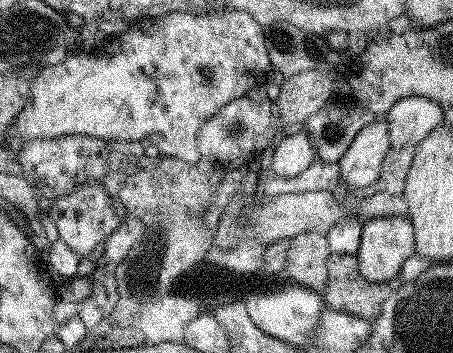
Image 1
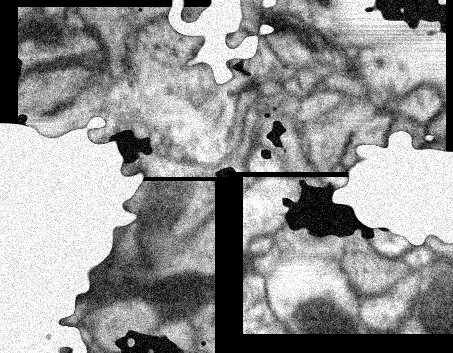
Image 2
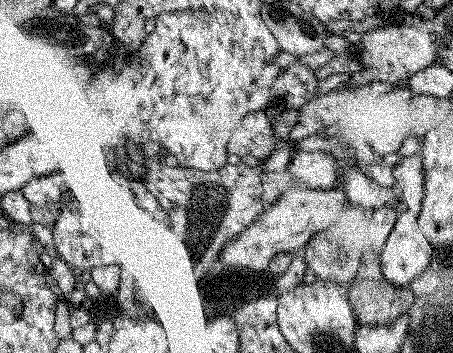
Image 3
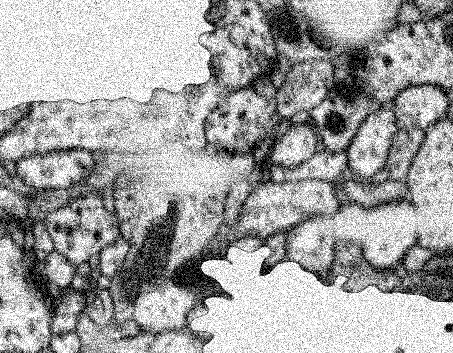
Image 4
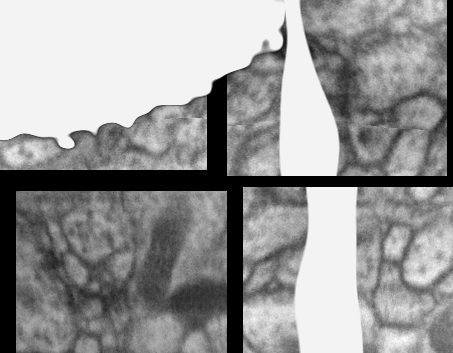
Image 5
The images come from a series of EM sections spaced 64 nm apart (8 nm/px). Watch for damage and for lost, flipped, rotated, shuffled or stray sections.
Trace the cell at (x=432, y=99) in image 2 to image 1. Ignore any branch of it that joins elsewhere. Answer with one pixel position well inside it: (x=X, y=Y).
(x=410, y=121)

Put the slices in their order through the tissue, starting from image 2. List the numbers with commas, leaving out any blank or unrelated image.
2, 3, 5, 4, 1

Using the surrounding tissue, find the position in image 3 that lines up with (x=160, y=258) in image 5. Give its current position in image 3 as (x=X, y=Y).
(x=195, y=240)

